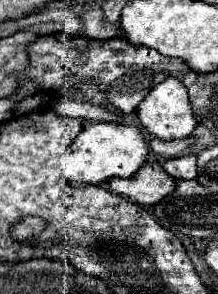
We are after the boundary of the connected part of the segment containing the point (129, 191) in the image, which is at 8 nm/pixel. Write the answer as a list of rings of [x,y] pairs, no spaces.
[[[154,162],[144,164],[132,178],[110,178],[108,188],[114,194],[140,206],[154,206],[174,192],[176,182],[158,162]]]

